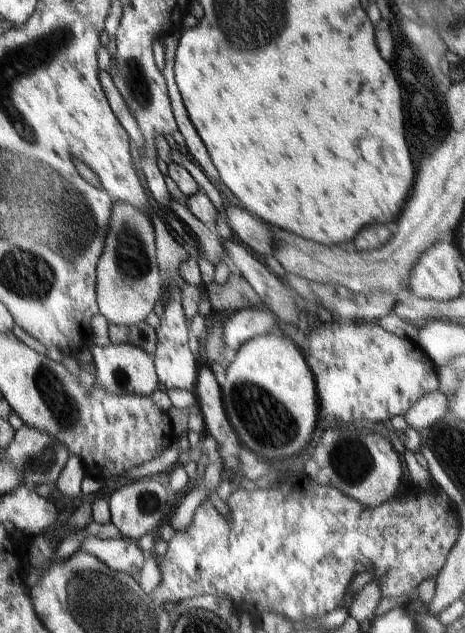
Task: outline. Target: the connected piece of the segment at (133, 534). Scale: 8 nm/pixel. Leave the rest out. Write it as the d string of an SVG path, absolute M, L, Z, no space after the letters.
M154 476L140 478L120 489L114 489L107 498L111 513L110 522L119 528L125 538L136 542L144 534L151 533L151 530L161 526L160 524L167 514L167 500L169 500L167 491Z

